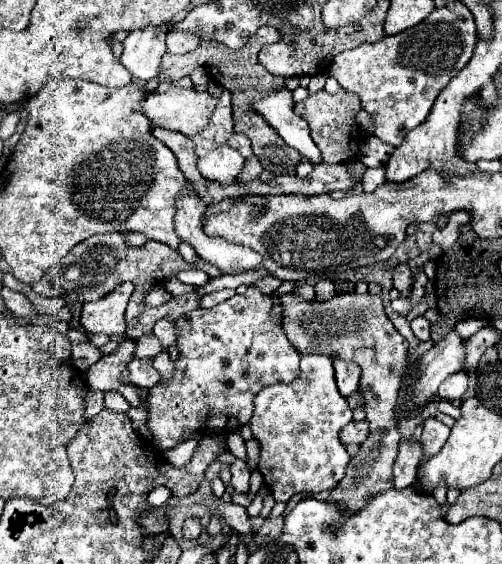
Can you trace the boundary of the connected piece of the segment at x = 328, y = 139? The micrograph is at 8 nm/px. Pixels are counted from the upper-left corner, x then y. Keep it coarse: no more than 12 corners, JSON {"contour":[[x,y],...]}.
{"contour":[[320,90],[294,106],[324,162],[358,156],[360,100]]}

